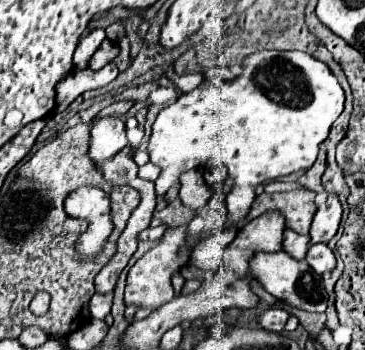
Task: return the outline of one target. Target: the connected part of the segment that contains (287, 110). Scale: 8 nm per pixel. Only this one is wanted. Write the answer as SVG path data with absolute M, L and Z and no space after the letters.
M258 52L248 56L242 66L242 74L232 82L204 82L200 88L180 96L170 106L162 108L148 140L150 162L162 168L160 178L154 182L156 196L164 198L168 188L178 182L180 174L192 168L202 168L208 162L222 162L228 174L234 178L232 194L228 194L228 220L238 222L246 218L250 204L254 202L256 186L262 182L288 176L292 172L306 170L314 164L320 144L328 138L334 120L344 108L344 90L332 76L326 64L312 58L306 52Z

